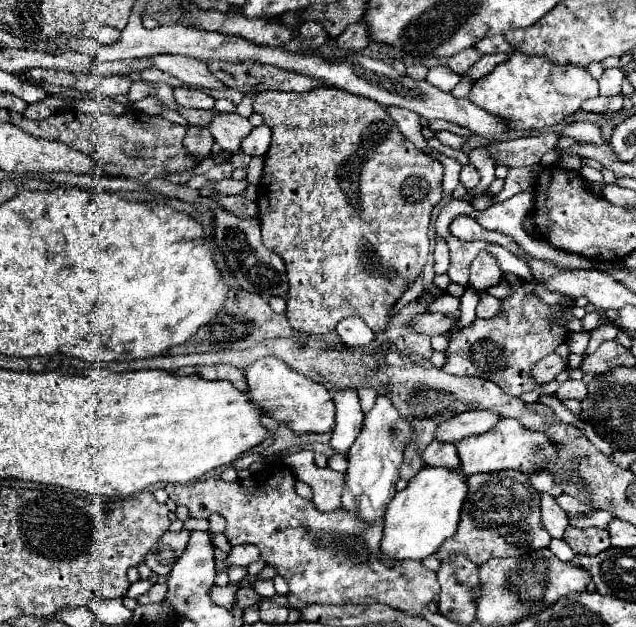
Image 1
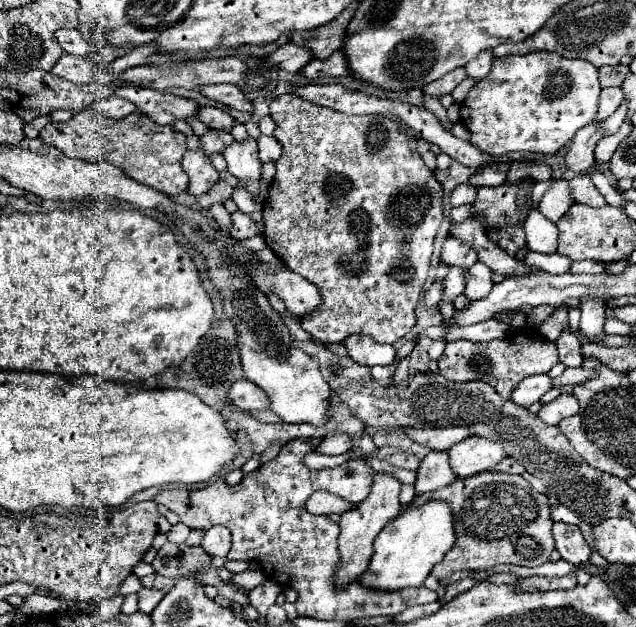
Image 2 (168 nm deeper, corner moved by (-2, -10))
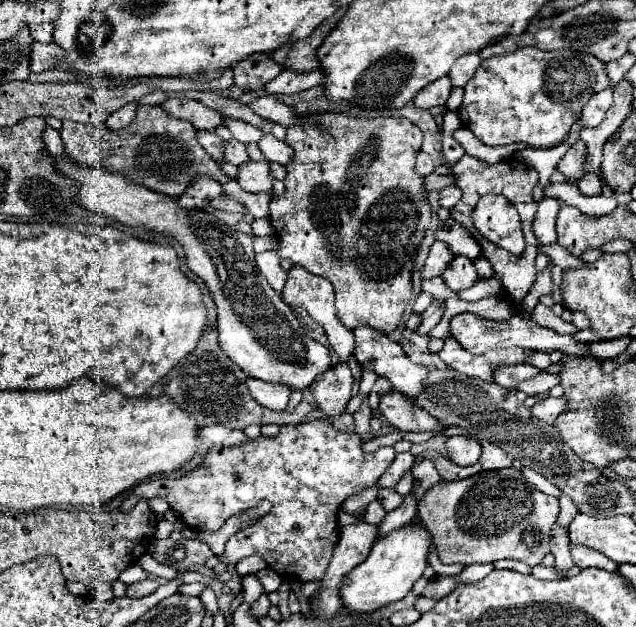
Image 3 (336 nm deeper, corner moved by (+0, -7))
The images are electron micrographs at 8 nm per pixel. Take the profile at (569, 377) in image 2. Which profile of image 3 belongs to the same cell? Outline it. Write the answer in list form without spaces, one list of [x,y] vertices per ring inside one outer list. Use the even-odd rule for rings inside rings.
[[[540,371],[534,379],[526,379],[518,385],[520,391],[524,391],[526,395],[546,395],[554,385],[558,385],[560,379],[558,375],[550,375],[546,371]]]

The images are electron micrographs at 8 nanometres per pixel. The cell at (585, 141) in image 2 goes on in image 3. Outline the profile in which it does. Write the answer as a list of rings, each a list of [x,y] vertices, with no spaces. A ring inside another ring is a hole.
[[[578,139],[578,141],[564,153],[564,157],[558,161],[556,169],[558,169],[564,177],[578,175],[578,171],[582,171],[582,167],[584,167],[584,161],[586,161],[586,145]]]

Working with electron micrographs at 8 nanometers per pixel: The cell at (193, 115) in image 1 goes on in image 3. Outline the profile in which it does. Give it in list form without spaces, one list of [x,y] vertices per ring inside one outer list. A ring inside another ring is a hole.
[[[236,139],[228,141],[226,143],[226,161],[232,163],[232,165],[244,165],[244,163],[248,163],[250,157],[248,157],[246,147],[242,143],[238,143]]]

